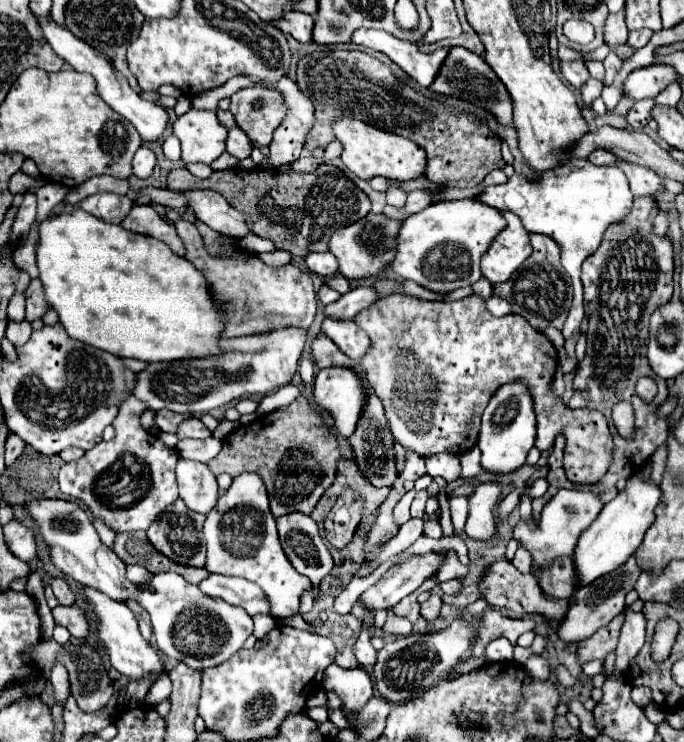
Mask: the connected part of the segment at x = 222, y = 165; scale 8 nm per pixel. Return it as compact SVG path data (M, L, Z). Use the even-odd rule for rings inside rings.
M223 154L223 156L219 156L213 164L211 164L211 168L217 172L217 170L229 170L229 168L235 168L235 166L239 166L239 160L235 158L235 156L231 156L231 154Z

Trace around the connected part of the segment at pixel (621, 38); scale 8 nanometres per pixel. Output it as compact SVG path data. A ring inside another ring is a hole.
M625 10L607 16L603 34L605 34L605 44L607 44L609 48L615 48L615 46L627 42L629 30L627 30L627 26L625 26Z

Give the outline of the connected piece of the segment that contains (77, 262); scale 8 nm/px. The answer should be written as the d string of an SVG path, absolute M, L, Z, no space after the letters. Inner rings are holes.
M75 208L73 214L51 216L39 226L37 266L47 302L57 310L59 322L73 340L91 344L119 358L143 362L205 358L217 356L221 350L219 340L223 338L225 324L211 296L207 278L187 258L173 254L167 244L155 238L127 232L123 226L103 222Z

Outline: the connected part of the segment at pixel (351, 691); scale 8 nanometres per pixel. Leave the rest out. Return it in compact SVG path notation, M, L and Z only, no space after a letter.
M331 664L323 674L323 686L325 690L335 690L343 706L351 710L363 708L363 704L367 704L367 700L375 694L373 678L363 668L345 670L345 668L339 668L337 664Z

